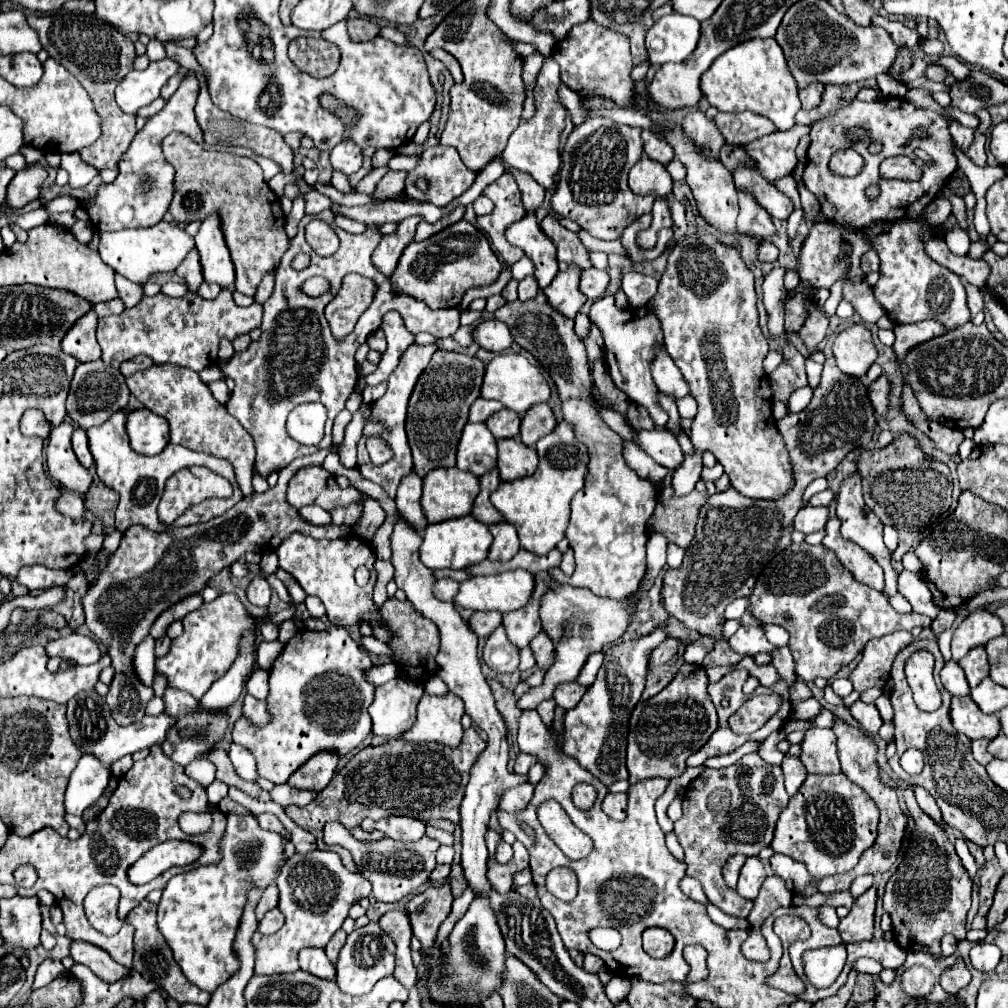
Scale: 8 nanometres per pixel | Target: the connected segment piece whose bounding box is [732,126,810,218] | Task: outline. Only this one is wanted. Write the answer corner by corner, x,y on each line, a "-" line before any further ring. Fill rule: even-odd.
794,126
786,132
774,132
774,134
768,134
768,136
762,136
758,140
754,140
752,144
746,144
744,150
746,154
754,160
754,168
750,166
738,166
734,172
732,172
732,178
734,178
734,184
738,190
744,190
744,192
750,192
756,202
772,216
772,218
788,218
794,210
794,204
792,200
780,192
774,182
778,178
784,178
788,174
792,174
794,166
798,164
798,158
796,158
796,146
800,142
800,138
804,134
810,132
810,126

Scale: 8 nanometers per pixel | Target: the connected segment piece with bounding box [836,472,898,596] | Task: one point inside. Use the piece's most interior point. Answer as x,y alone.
857,524

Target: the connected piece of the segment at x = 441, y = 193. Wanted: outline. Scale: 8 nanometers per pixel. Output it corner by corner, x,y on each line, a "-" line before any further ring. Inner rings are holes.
438,144
438,146
426,148
426,150
422,152
420,160
418,160
418,166
408,172
404,196
414,198
414,200
418,200
418,202
430,202
430,204
434,204
434,206
446,206
446,204
450,204
456,196
464,194
464,192
472,186
474,178
476,178
476,174
470,172
470,170
464,166
464,162
460,160
458,152
456,152
452,146
442,146
442,144
-
418,176
424,176
424,178
430,182
430,190
428,190
428,192
420,192
420,190
414,186
414,180
416,180

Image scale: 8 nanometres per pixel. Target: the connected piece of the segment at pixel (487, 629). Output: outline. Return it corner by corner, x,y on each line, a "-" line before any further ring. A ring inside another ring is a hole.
476,611
468,620
468,626
472,626
472,632
476,632
478,638
486,638
496,628
496,624
501,623
502,614
498,611
-
490,616
494,616
494,622
490,622
-
496,616
498,616
498,622
496,622

